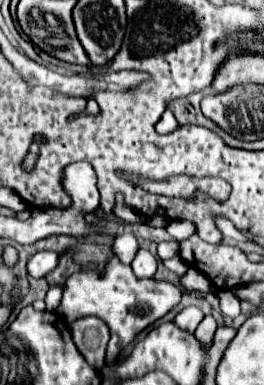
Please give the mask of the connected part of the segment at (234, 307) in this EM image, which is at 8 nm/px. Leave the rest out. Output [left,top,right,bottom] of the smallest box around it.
[219,290,239,318]

